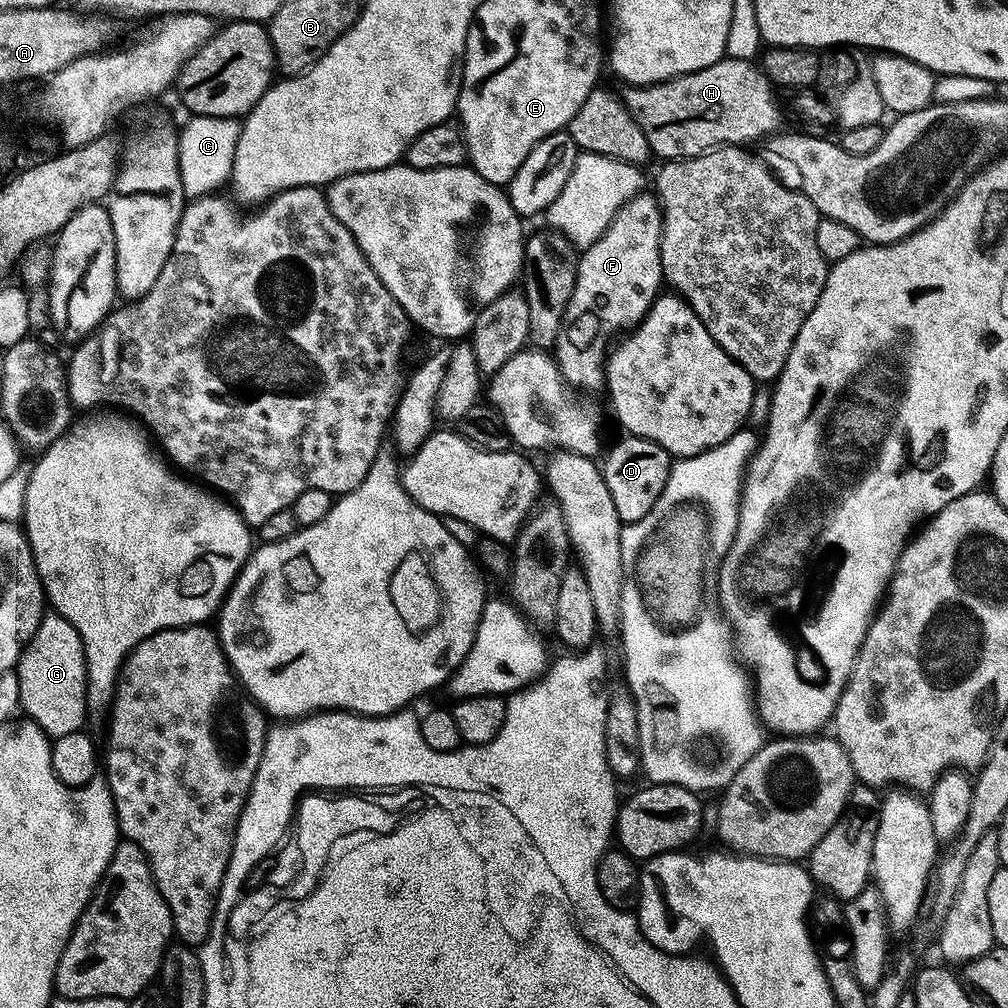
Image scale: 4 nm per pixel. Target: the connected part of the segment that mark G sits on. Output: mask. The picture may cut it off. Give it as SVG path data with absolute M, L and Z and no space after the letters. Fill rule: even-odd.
M50 612L43 617L38 630L25 644L14 669L21 711L51 739L81 731L88 718L88 665L84 643L77 625L65 615L58 614Z

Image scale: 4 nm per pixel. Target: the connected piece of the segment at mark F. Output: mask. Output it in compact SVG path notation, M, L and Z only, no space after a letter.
M641 194L630 198L630 202L622 205L605 232L591 246L579 253L576 261L574 294L566 306L562 330L558 334L554 349L554 359L560 371L560 377L564 379L564 383L569 388L573 390L581 388L584 392L596 392L599 388L601 391L605 387L610 345L625 330L635 329L639 325L651 308L653 300L661 291L664 280L664 271L660 261L661 230L662 217L660 217L659 200L656 199L655 195Z

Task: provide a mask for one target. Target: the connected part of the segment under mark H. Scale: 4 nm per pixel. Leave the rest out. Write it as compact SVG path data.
M729 56L722 58L718 62L714 62L710 66L706 66L702 70L694 70L687 72L681 76L671 76L669 80L659 80L656 84L646 84L643 86L628 86L622 92L622 99L624 104L630 110L630 114L634 118L634 122L638 122L638 126L642 126L642 130L646 134L646 142L650 142L652 147L653 157L659 158L661 161L665 160L684 160L688 156L700 156L704 152L711 152L713 148L719 148L726 144L735 144L737 146L751 145L751 140L763 141L765 138L773 135L781 127L780 124L780 108L776 105L776 96L774 85L759 67L756 68L751 59L741 58L738 56Z

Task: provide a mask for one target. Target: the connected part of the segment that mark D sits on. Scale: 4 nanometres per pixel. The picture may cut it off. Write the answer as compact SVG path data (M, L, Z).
M625 435L609 452L602 471L605 484L614 501L620 521L623 525L641 521L650 512L654 502L665 488L666 478L672 465L672 457L664 447L652 443L640 436Z

